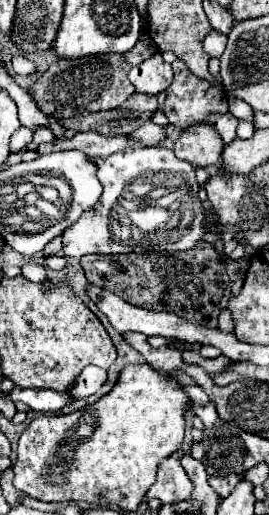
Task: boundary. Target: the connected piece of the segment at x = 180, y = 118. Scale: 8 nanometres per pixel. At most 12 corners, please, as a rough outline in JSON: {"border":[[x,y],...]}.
{"border":[[172,62],[164,114],[178,128],[226,112],[220,88]]}

